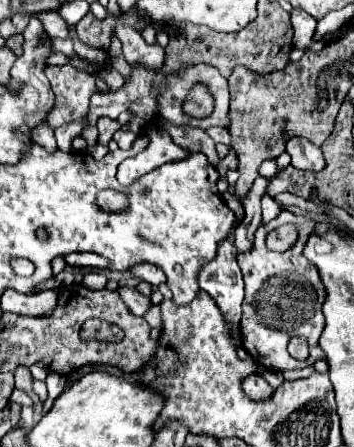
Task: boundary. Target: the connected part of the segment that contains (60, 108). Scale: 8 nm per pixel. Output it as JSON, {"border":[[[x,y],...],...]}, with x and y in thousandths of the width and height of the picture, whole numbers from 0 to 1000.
{"border":[[[201,145],[133,150],[133,177],[155,208],[155,239],[138,253],[138,284],[161,289],[178,275],[240,266],[251,244],[251,217],[268,208],[268,177],[240,159],[218,159]]]}

